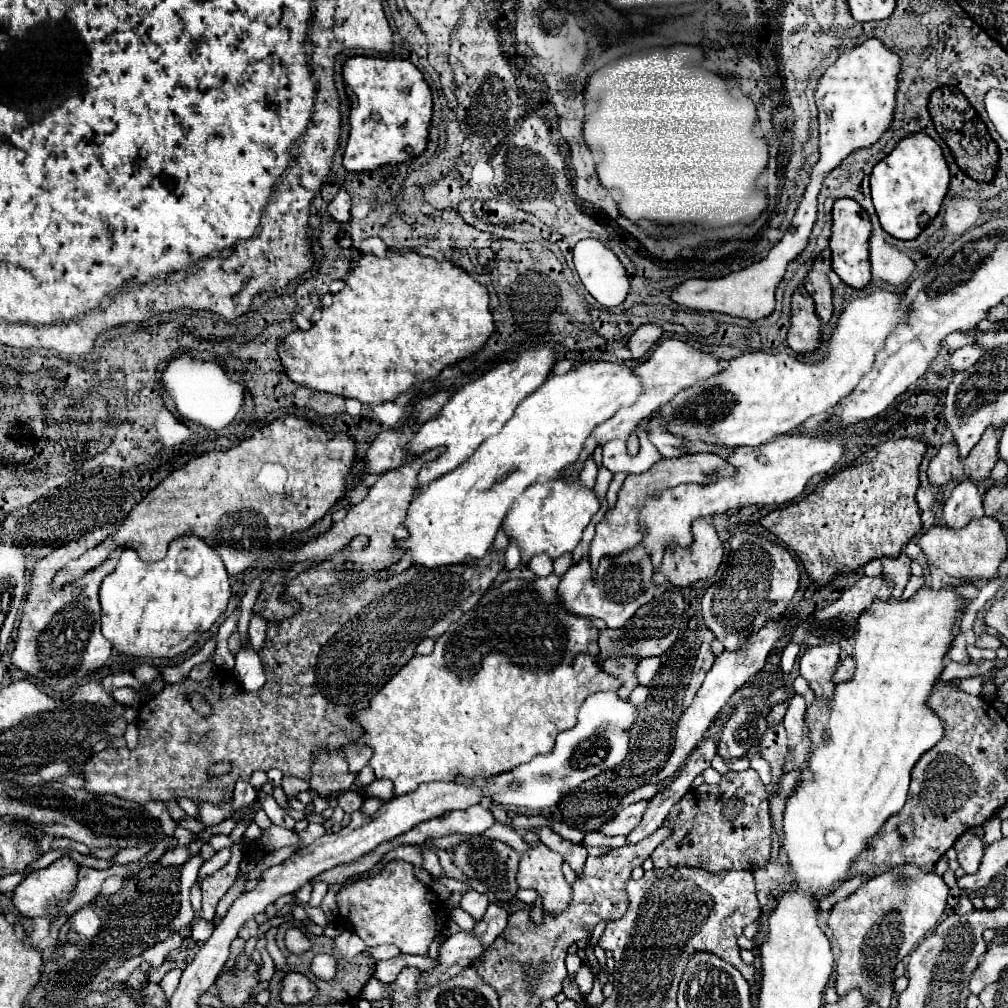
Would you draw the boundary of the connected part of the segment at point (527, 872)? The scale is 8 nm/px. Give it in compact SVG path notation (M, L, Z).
M538 841L520 859L518 885L522 889L534 889L542 897L546 913L564 913L572 901L572 885L562 873L562 855Z

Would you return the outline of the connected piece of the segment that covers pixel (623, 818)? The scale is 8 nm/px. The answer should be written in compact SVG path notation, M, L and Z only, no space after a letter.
M638 801L630 807L624 807L620 809L620 813L610 819L608 823L604 823L598 831L606 837L614 837L614 835L628 835L638 823L640 823L640 817L644 815L644 805L648 805L646 801Z

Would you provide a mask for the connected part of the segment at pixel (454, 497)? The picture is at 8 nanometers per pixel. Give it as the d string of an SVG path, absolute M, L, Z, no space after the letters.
M582 363L580 367L570 369L564 375L550 377L548 381L544 381L544 385L540 385L540 389L536 389L536 393L528 395L518 405L516 413L498 435L488 437L488 441L484 441L484 445L480 445L480 449L468 461L464 461L464 465L440 477L438 481L432 481L432 485L428 485L426 491L422 489L418 497L412 499L408 507L408 517L404 521L408 537L396 541L396 547L410 551L412 565L426 569L436 569L442 565L468 565L482 559L486 551L492 547L492 541L500 529L500 521L504 519L504 513L510 509L512 501L532 483L552 479L560 475L560 471L564 471L566 465L572 465L578 459L582 443L588 439L592 429L602 421L610 419L616 413L616 409L636 403L638 395L640 381L632 373L632 369L622 363Z

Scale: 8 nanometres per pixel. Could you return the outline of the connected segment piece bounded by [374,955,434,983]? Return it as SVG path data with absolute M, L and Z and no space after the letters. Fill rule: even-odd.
M398 955L396 959L388 959L388 961L376 961L376 971L374 977L382 983L392 983L394 977L404 969L404 967L414 967L420 971L432 969L434 959L430 957L420 957L420 955Z

